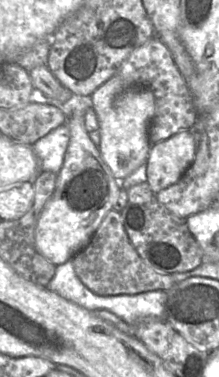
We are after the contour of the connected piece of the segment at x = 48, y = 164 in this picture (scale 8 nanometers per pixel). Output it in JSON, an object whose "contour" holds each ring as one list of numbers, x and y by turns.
{"contour":[[64,123,31,145,39,161,40,171,59,172,69,139,70,131]]}

